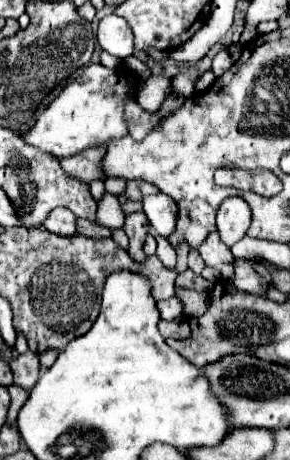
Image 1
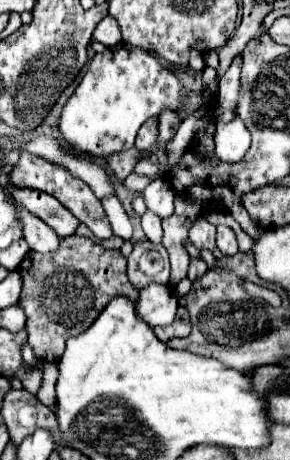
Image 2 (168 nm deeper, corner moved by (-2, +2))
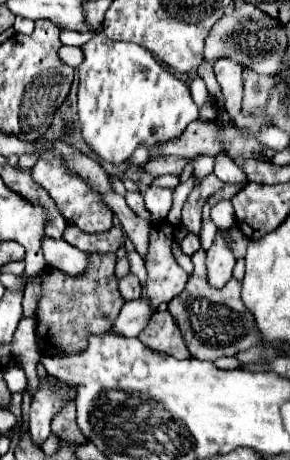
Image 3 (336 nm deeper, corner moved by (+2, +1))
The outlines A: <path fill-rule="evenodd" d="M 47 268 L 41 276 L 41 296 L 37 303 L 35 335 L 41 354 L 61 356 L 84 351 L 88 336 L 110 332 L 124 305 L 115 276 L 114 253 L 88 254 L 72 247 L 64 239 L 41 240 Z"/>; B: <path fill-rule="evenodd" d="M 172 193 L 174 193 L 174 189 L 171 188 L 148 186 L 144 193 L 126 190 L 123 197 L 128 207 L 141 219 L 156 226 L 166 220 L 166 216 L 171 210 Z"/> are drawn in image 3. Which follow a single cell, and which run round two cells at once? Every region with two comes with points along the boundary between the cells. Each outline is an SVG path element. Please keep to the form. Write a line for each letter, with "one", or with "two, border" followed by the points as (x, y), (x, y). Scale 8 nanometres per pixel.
A: two, border (90, 254), (87, 268), (79, 275), (70, 276), (57, 268), (47, 268)
B: two, border (142, 193), (144, 206), (151, 222)

